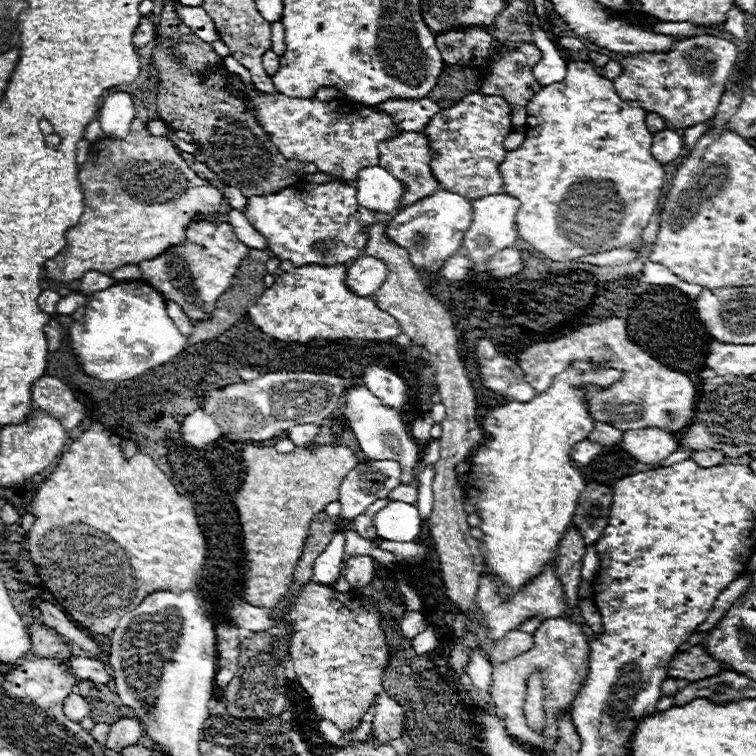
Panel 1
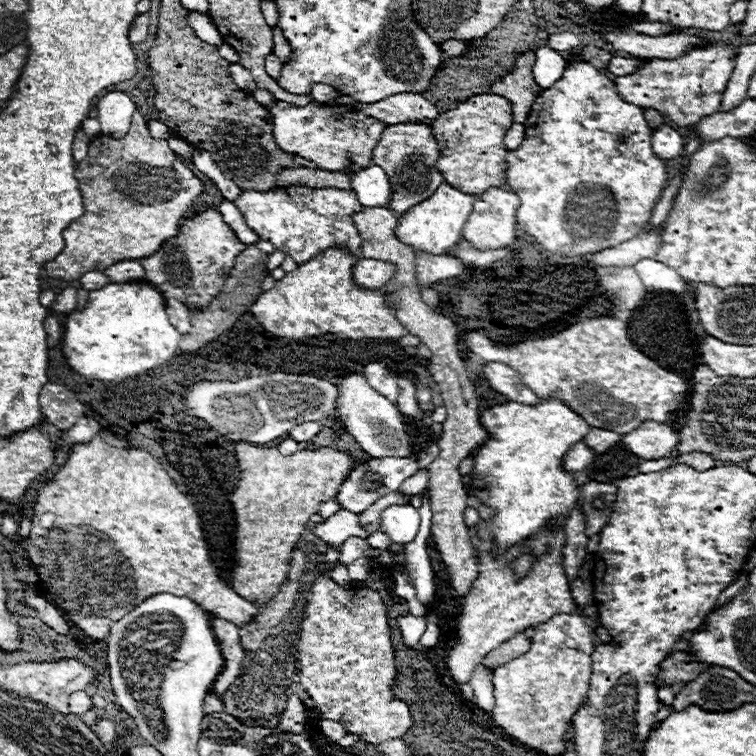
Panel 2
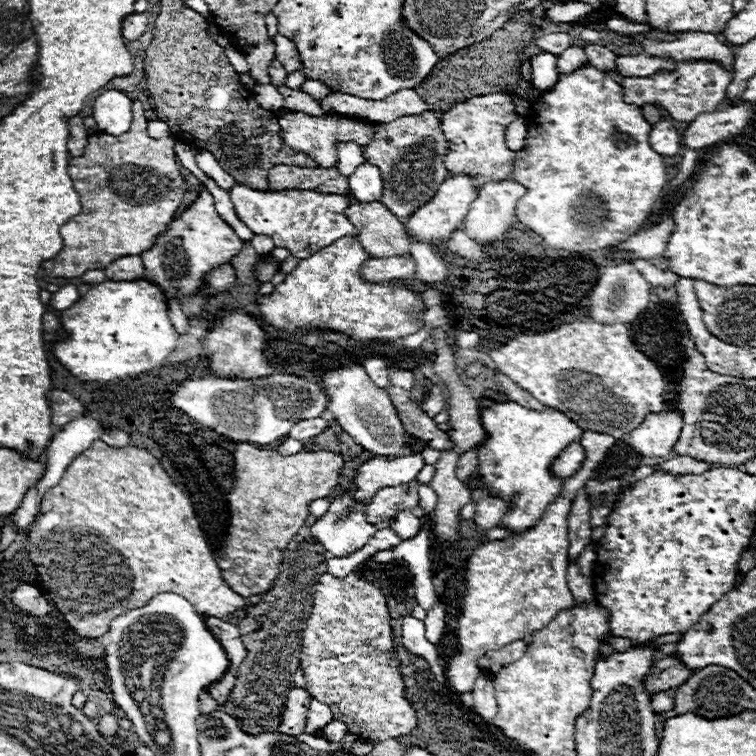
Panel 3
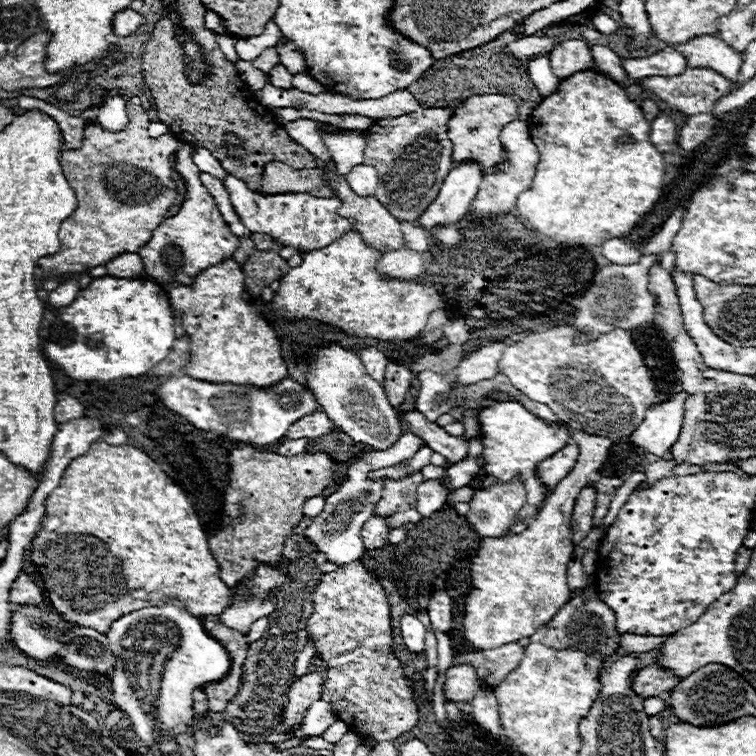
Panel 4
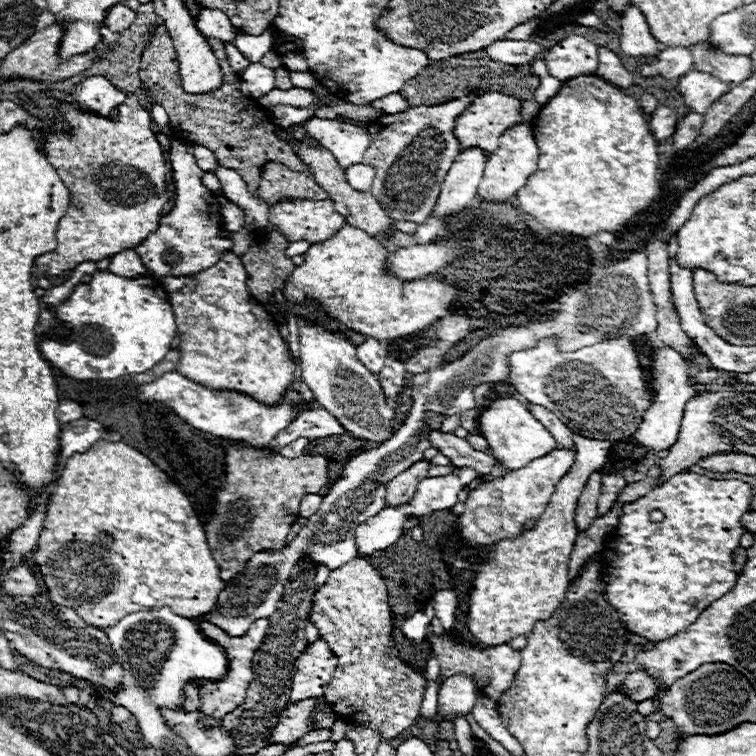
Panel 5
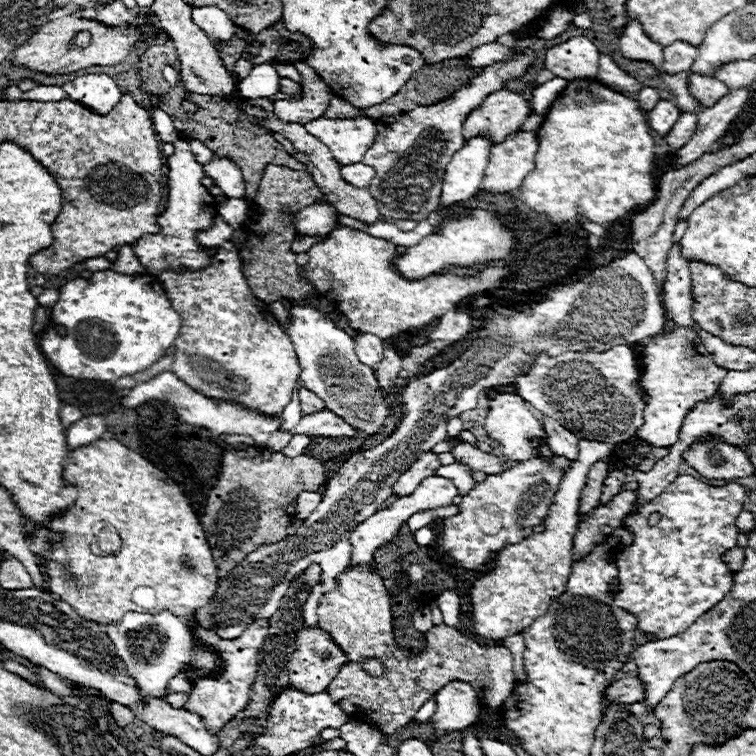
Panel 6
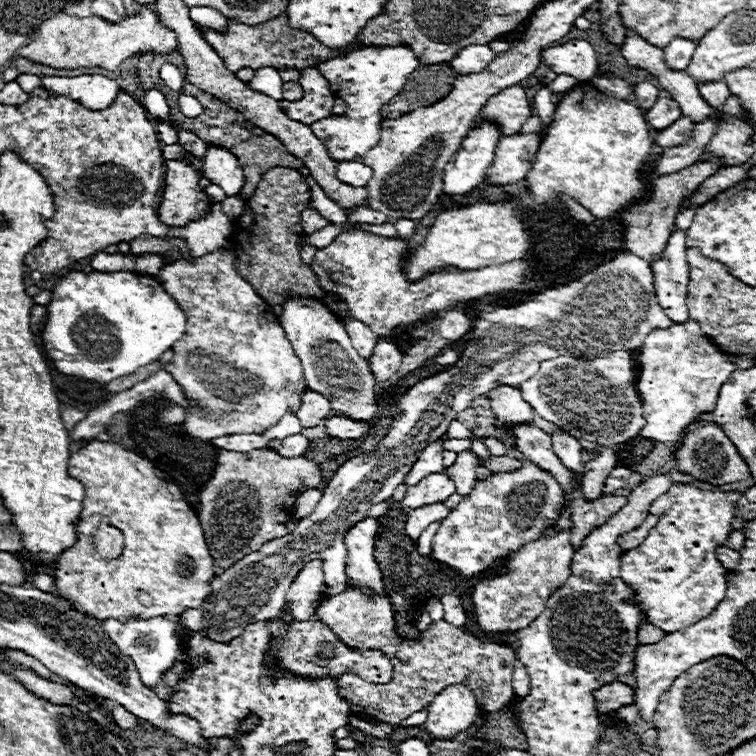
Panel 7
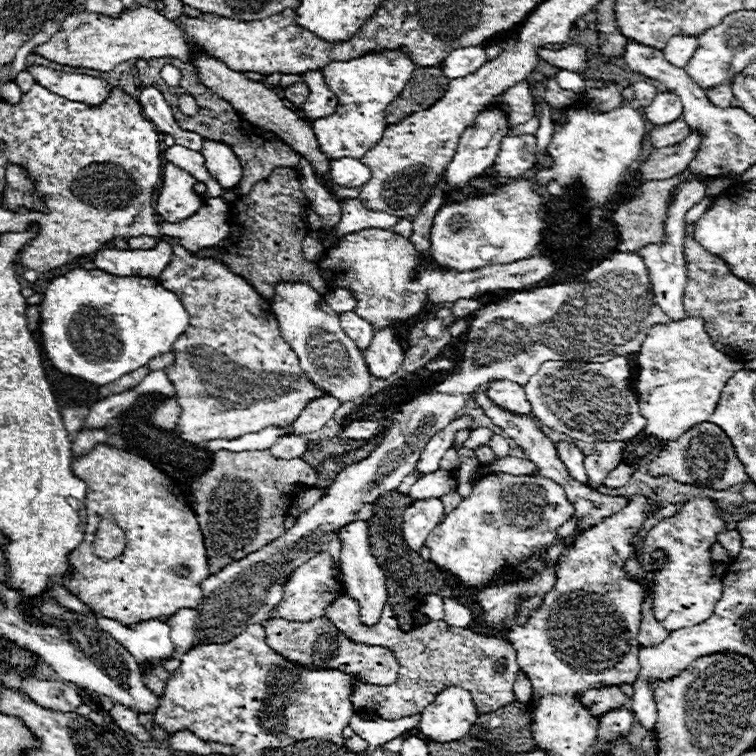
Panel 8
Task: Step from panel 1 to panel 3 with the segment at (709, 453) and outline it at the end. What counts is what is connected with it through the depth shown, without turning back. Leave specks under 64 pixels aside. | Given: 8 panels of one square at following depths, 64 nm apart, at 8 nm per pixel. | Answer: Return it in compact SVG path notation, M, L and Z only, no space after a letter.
M676 456L676 458L656 464L658 472L668 472L668 474L698 474L698 472L706 472L708 468L710 468L710 464L696 462L688 456Z

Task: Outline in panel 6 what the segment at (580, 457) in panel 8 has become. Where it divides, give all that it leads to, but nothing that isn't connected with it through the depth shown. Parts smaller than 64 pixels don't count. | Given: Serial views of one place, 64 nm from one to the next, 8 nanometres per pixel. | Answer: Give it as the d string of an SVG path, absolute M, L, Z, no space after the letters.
M546 418L544 428L546 428L546 434L548 434L550 450L558 456L564 456L570 462L576 462L576 458L578 458L578 438L574 434L570 434L570 430L560 426L552 418Z

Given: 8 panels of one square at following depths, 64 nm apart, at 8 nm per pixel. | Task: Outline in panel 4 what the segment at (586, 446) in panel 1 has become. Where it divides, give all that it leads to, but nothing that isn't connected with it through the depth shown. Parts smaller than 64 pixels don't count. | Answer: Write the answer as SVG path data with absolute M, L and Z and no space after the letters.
M568 444L562 450L558 450L556 454L552 454L550 458L546 458L544 462L540 462L536 468L540 482L552 492L556 488L556 484L574 468L578 454L580 454L578 446Z

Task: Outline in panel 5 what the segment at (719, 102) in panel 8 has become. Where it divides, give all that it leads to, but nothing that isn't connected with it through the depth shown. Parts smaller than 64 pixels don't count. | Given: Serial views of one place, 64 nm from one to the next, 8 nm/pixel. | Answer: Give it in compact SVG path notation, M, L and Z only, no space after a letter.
M690 70L686 76L678 78L676 90L682 96L682 102L692 112L702 112L702 110L708 110L712 102L716 102L722 94L730 92L730 86L714 78L712 74Z

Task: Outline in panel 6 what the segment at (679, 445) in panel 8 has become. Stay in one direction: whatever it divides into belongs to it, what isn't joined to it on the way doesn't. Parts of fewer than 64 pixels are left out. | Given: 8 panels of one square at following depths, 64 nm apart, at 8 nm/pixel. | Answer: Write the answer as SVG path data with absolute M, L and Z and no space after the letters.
M718 436L694 442L684 454L684 462L708 480L736 480L754 474L748 456Z

